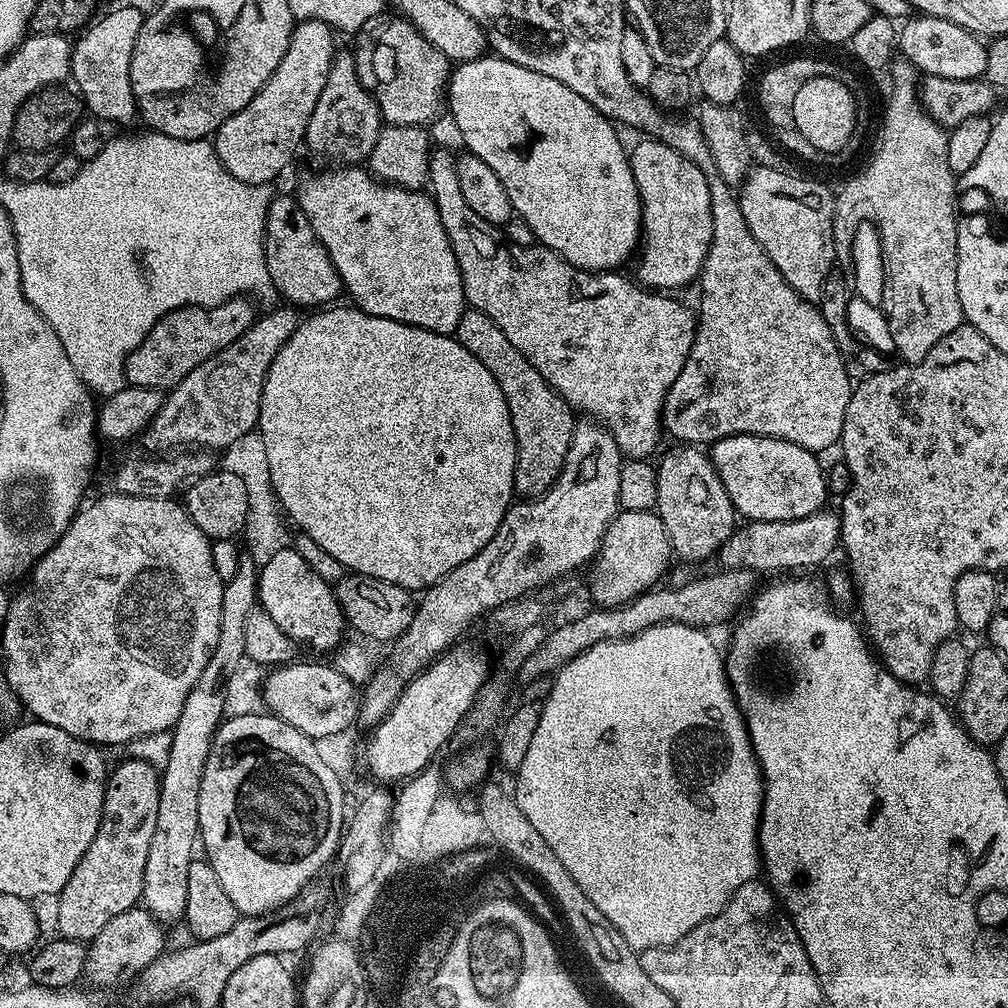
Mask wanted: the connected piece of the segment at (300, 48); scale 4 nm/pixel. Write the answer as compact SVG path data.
M299 21L293 27L290 46L286 46L286 54L282 54L282 62L278 62L278 70L270 74L262 90L258 90L258 94L250 98L246 107L238 110L238 114L226 118L226 122L222 122L222 126L216 129L214 133L216 157L235 178L250 184L271 185L272 179L291 162L292 155L299 150L300 144L302 148L308 135L310 114L314 114L314 106L318 106L322 86L326 86L332 59L336 57L338 51L338 45L332 34L334 34L334 28L326 21Z

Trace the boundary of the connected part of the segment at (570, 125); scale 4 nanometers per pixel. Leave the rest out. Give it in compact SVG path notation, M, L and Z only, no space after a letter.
M485 54L476 60L465 60L457 63L451 69L448 77L446 108L447 111L452 111L452 120L456 123L456 128L460 131L465 146L468 147L465 149L471 155L482 158L482 162L486 162L486 166L490 166L490 170L494 170L494 174L498 174L498 182L502 182L506 194L510 194L513 213L519 219L524 220L526 226L530 226L530 230L534 230L537 241L543 247L549 248L551 252L556 252L566 262L570 262L576 268L587 272L620 270L625 267L623 264L628 259L630 259L629 261L633 259L640 243L642 225L640 222L640 195L638 194L638 186L634 182L632 167L628 161L629 153L626 151L626 144L624 148L619 134L616 133L618 131L617 125L608 117L603 116L597 108L590 106L590 102L586 102L586 98L582 98L582 94L574 94L574 90L570 90L570 86L562 86L562 82L558 82L558 78L538 74L525 64L515 64L502 59L501 56Z

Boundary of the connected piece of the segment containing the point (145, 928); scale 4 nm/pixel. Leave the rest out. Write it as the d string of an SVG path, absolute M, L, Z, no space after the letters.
M137 906L110 918L102 930L90 941L86 948L83 975L93 980L100 990L112 990L123 976L135 978L139 976L150 962L157 960L165 951L165 925L153 913L143 906Z

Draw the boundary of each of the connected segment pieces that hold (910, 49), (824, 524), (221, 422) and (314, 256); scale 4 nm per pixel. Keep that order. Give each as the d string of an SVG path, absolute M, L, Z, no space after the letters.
M916 14L899 25L898 52L903 59L909 60L917 73L924 76L979 80L986 70L988 49L985 41L969 28L958 26L946 18Z
M821 510L810 514L806 518L798 518L797 520L775 520L774 522L766 522L765 520L754 520L745 523L743 526L737 527L736 531L732 533L732 537L727 540L721 547L718 553L718 561L720 560L719 567L727 570L730 568L747 568L749 572L753 574L759 574L759 572L776 572L772 574L780 574L783 568L796 568L792 570L808 570L804 568L816 568L832 551L837 551L838 545L840 544L840 517L835 511L828 512L829 510Z
M283 307L257 317L230 346L196 366L165 395L158 414L141 433L145 453L166 454L185 448L223 450L259 425L262 386L270 363L300 321L293 307Z
M273 195L265 220L264 248L266 266L270 270L273 289L285 296L292 306L316 310L321 306L333 303L336 295L341 295L340 275L318 234L314 234L314 226L310 226L310 218L296 201L295 195Z

